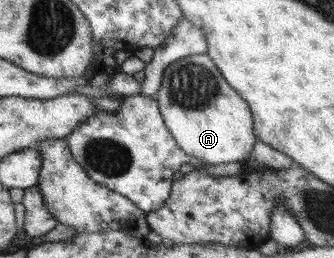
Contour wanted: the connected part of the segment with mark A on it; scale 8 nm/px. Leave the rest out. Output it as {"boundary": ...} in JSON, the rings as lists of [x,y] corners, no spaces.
{"boundary":[[[208,54],[189,55],[170,63],[164,70],[161,86],[154,95],[164,123],[178,147],[192,158],[218,170],[225,163],[245,164],[258,140],[248,103],[222,77]]]}

